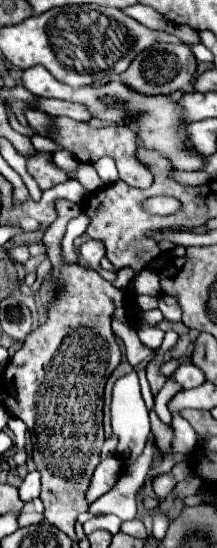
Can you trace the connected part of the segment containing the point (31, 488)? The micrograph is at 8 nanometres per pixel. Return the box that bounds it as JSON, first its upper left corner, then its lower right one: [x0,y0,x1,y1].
[19,470,41,502]

